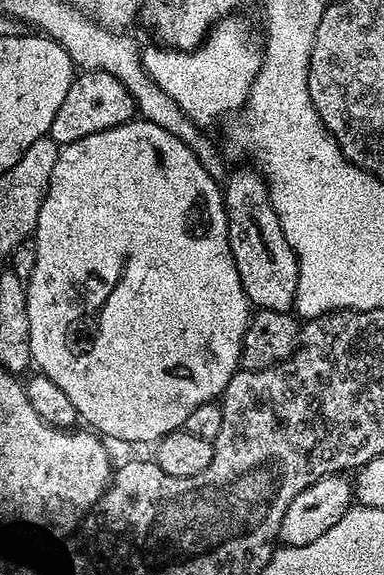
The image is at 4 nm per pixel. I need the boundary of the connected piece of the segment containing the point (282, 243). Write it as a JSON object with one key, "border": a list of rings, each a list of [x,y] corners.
{"border":[[[254,166],[239,167],[236,171],[234,168],[228,174],[222,192],[229,245],[248,299],[259,309],[294,308],[299,266],[271,204],[266,179]]]}

